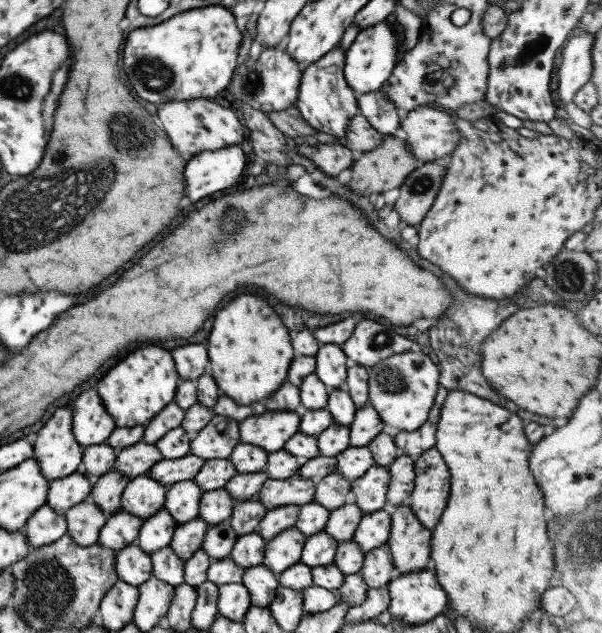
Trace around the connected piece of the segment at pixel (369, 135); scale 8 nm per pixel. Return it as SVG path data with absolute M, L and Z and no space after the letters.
M358 112L348 121L342 144L351 151L365 153L381 143L378 131L367 123L365 116Z

